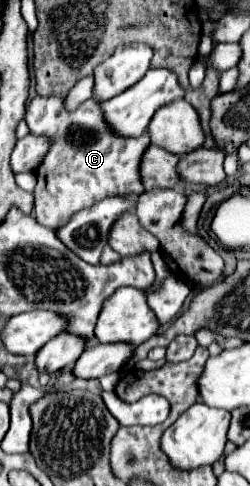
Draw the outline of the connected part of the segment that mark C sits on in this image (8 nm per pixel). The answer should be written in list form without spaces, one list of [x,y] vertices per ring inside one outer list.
[[[36,95],[26,107],[24,121],[32,135],[46,135],[54,147],[64,143],[64,159],[60,161],[60,167],[38,167],[36,171],[34,217],[38,223],[56,231],[64,227],[74,213],[92,207],[106,197],[144,191],[138,163],[142,161],[146,147],[150,147],[148,131],[138,139],[114,135],[114,131],[106,127],[106,119],[102,119],[102,109],[96,99],[86,99],[76,111],[66,111],[62,97]]]

